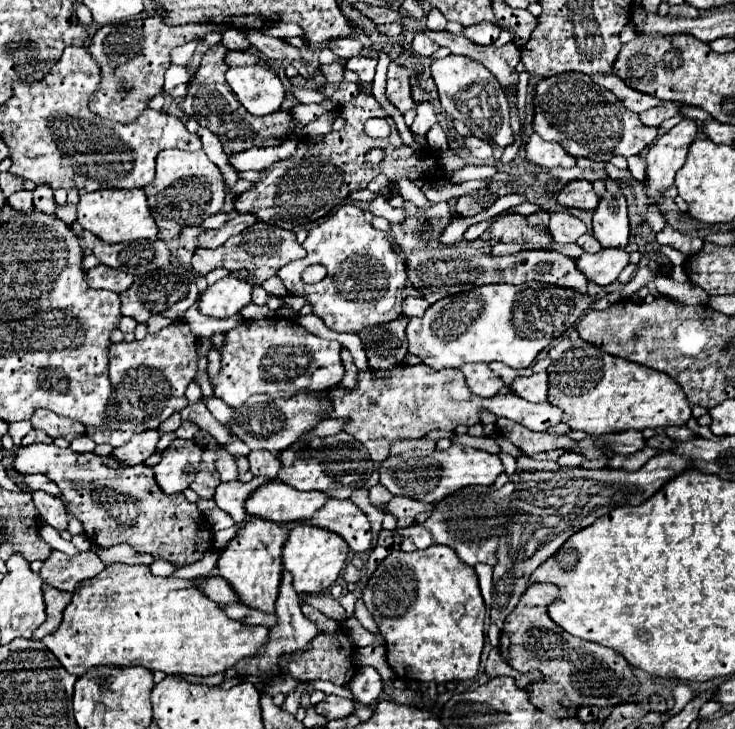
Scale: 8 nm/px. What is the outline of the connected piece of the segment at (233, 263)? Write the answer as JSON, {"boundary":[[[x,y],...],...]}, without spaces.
{"boundary":[[[254,223],[246,231],[230,237],[222,247],[216,247],[216,249],[198,247],[192,257],[192,269],[198,275],[206,275],[208,271],[218,269],[218,267],[224,267],[228,271],[246,269],[256,279],[256,285],[262,285],[266,279],[276,275],[280,271],[280,267],[284,267],[290,261],[302,259],[302,257],[306,257],[306,251],[298,243],[294,231],[270,227],[270,223]]]}

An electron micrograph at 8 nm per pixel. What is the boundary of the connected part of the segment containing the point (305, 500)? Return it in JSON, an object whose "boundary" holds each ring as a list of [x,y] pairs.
{"boundary":[[[274,479],[250,495],[246,511],[248,515],[276,523],[294,523],[320,511],[326,499],[330,497],[322,495],[322,491],[294,491],[294,487],[286,487],[286,483],[278,483],[278,479]]]}

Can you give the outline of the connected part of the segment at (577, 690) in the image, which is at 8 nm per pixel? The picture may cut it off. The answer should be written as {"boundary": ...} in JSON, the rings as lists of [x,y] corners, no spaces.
{"boundary":[[[530,583],[514,611],[506,617],[500,635],[500,653],[504,661],[520,673],[538,669],[546,681],[530,685],[530,701],[546,711],[578,709],[584,705],[618,705],[636,693],[636,679],[628,661],[600,643],[590,643],[562,631],[550,615],[548,605],[558,597],[558,587],[552,583]]]}

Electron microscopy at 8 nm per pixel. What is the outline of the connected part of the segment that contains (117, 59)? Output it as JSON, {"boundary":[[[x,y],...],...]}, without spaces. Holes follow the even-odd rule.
{"boundary":[[[146,17],[146,19],[130,19],[126,23],[104,25],[92,37],[88,47],[90,55],[102,67],[102,83],[100,89],[90,97],[90,111],[102,119],[110,119],[116,123],[132,123],[138,115],[148,107],[148,101],[162,93],[164,73],[170,67],[170,51],[182,43],[192,41],[194,37],[204,37],[211,32],[220,32],[231,27],[214,23],[188,23],[182,27],[168,25],[162,17]],[[118,83],[130,87],[128,91],[118,91]]]}

